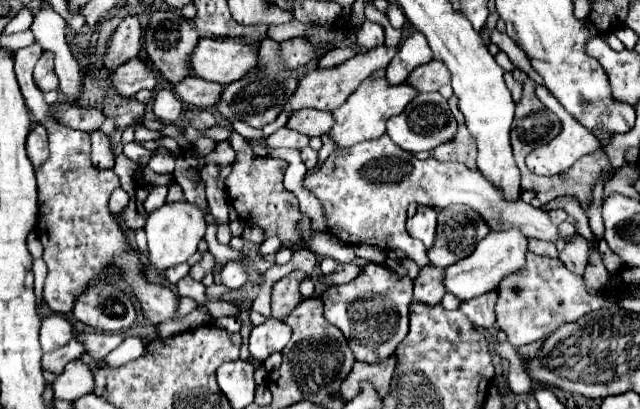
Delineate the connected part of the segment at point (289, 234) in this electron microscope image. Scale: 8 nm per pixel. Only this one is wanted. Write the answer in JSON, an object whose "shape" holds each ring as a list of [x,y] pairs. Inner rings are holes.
{"shape":[[[233,132],[233,136],[229,138],[233,150],[236,152],[236,161],[233,164],[233,172],[227,178],[226,194],[229,194],[229,200],[233,204],[233,208],[237,210],[237,214],[247,220],[253,222],[257,226],[261,226],[265,230],[265,236],[277,236],[281,240],[283,246],[293,246],[301,240],[301,234],[297,232],[297,224],[303,218],[303,214],[299,212],[299,204],[295,202],[295,198],[291,196],[291,192],[287,192],[283,188],[283,178],[285,170],[287,170],[287,162],[285,160],[275,160],[275,158],[257,158],[253,154],[252,146],[247,144],[247,140],[239,134]]]}

